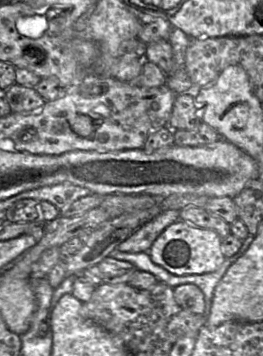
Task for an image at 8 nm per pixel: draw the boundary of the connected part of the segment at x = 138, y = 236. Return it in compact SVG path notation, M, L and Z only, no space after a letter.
M166 210L150 222L138 228L125 241L117 247L126 253L147 252L157 237L171 224L179 220L178 210Z

